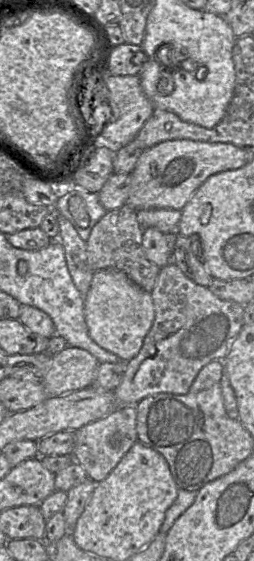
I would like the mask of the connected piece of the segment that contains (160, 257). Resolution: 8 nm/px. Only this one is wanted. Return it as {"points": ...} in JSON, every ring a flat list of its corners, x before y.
{"points":[[154,227,144,230,142,245,149,261,163,268,173,264,173,253,177,234,164,234]]}

